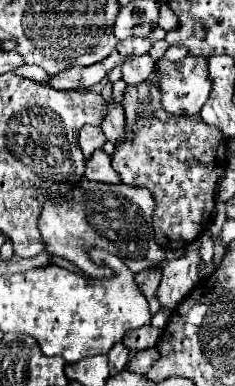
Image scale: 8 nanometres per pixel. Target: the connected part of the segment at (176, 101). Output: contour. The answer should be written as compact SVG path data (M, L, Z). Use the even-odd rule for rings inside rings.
M187 55L179 63L171 63L167 59L159 59L155 65L155 71L159 73L159 81L155 83L161 91L161 105L171 115L195 115L201 111L205 99L211 93L211 79L207 73L207 59L205 57L193 57Z

